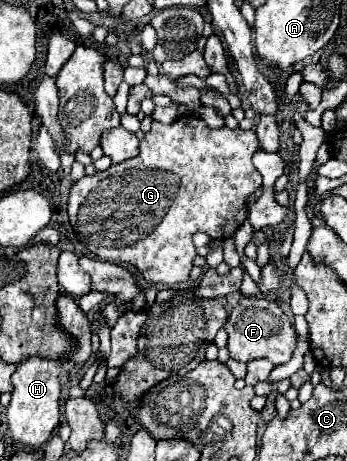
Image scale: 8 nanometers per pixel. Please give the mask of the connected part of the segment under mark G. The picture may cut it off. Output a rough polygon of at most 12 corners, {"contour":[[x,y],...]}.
{"contour":[[152,122],[80,178],[78,240],[150,284],[190,278],[262,186],[254,130]]}

